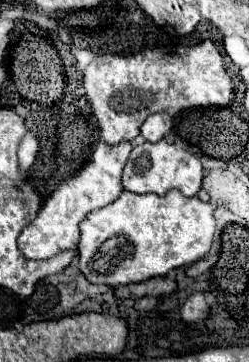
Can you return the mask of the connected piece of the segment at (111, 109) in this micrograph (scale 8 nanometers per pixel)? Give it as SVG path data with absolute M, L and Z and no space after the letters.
M213 41L173 51L145 49L135 55L97 55L83 71L85 91L97 115L101 139L109 145L131 141L139 135L139 127L153 113L175 115L187 107L229 105L233 97L233 81L223 67L223 57Z

